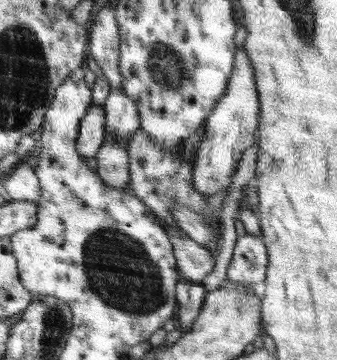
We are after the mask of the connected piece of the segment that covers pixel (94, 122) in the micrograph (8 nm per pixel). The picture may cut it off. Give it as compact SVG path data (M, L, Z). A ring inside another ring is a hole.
M93 104L88 108L78 129L77 150L82 158L94 157L105 141L105 111L103 106Z

